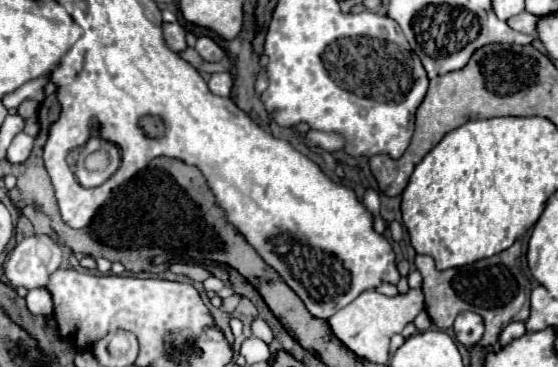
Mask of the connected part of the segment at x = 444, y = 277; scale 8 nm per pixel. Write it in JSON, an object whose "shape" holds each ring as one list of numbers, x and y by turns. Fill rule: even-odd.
{"shape":[[515,241,509,249,501,251,499,255,493,255,489,259,481,259,477,263,459,267,459,269,447,269,437,271,435,261,429,255,417,255,415,267,419,269,423,277,423,293,425,293,425,311,429,313,431,321,445,331,453,325,455,317,463,311,473,311,483,317,485,333,481,341,477,341,479,347,489,349,497,343,499,333,503,327,507,327,511,321,525,323,529,317,529,293,531,285,525,277,521,267,521,243]]}

